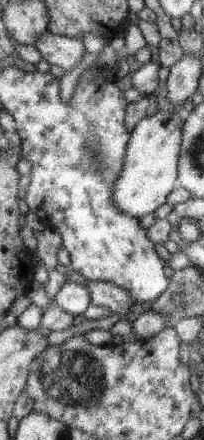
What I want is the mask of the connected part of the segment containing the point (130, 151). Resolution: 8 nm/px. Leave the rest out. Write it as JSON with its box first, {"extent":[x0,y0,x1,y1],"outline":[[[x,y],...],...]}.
{"extent":[111,108,184,217],"outline":[[[164,108],[142,118],[130,133],[122,169],[116,178],[111,202],[121,213],[137,217],[155,212],[166,204],[167,196],[178,186],[178,158],[181,150],[184,113]]]}

